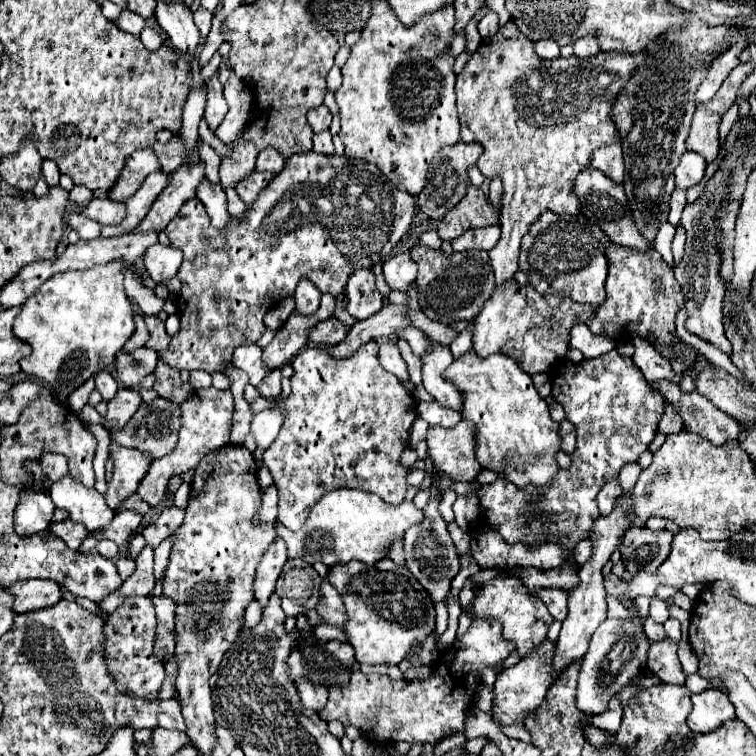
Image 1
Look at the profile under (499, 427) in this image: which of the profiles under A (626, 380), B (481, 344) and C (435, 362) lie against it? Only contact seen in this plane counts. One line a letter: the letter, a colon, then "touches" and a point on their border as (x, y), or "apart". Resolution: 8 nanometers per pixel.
A: touches (526, 484)
B: touches (505, 354)
C: touches (453, 385)

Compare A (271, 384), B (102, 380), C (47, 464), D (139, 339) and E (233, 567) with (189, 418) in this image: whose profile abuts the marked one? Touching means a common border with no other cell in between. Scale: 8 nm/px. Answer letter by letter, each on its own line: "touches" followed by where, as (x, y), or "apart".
A: apart
B: apart
C: apart
D: apart
E: touches (208, 453)

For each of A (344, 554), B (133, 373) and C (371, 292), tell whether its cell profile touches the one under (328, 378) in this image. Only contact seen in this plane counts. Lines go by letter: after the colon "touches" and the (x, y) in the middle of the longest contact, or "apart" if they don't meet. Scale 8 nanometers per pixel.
A: touches (336, 490)
B: apart
C: apart

